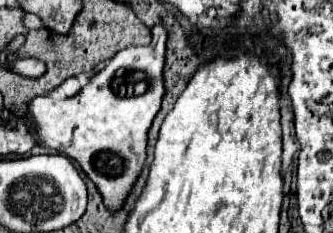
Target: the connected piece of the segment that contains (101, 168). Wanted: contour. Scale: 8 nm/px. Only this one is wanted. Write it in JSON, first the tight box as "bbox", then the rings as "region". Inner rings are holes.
{"bbox":[18,24,166,210],"region":[[[156,24],[151,33],[154,38],[148,46],[130,46],[116,52],[78,94],[56,102],[50,96],[36,96],[28,102],[26,118],[30,120],[18,120],[18,154],[26,154],[42,144],[76,160],[112,210],[122,206],[142,170],[146,160],[146,134],[160,110],[164,94],[162,66],[166,28]]]}

